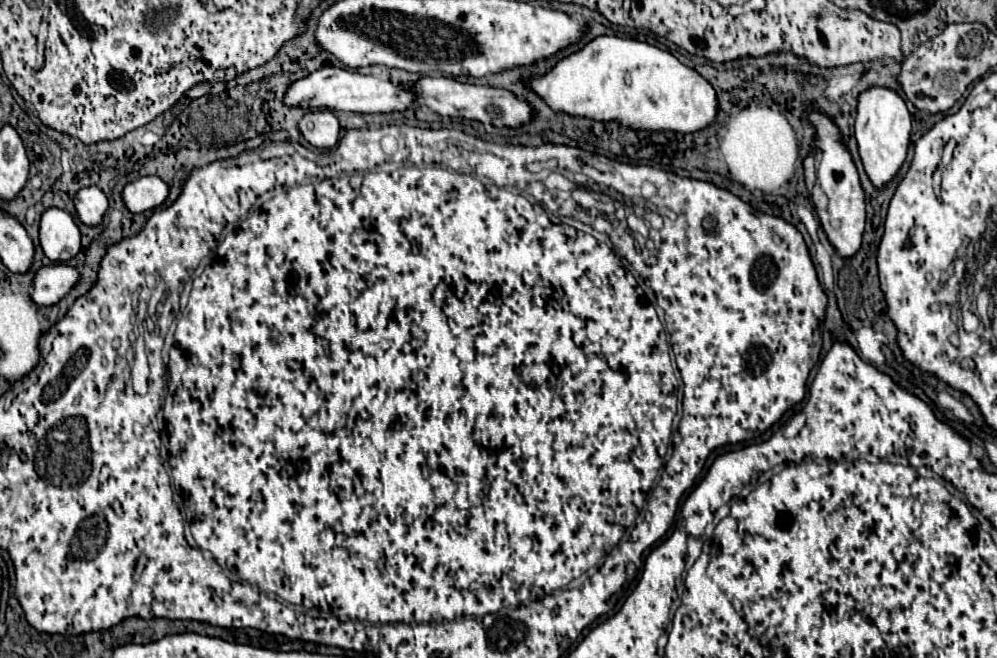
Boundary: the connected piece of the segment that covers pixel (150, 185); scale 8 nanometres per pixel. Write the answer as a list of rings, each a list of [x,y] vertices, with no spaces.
[[[144,176],[124,186],[122,200],[124,206],[138,214],[160,206],[168,196],[168,186],[158,176]]]

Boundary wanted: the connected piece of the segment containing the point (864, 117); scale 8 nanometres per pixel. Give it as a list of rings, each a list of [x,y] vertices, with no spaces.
[[[872,86],[858,96],[858,114],[856,114],[856,140],[864,170],[876,188],[882,188],[890,182],[906,160],[906,150],[910,144],[912,116],[906,108],[902,96],[890,88]]]

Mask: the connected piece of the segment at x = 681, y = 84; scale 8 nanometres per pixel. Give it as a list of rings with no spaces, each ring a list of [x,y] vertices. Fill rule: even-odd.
[[[598,36],[590,40],[578,52],[558,60],[550,72],[530,78],[528,88],[536,92],[552,110],[592,120],[616,120],[618,124],[634,130],[674,130],[688,134],[710,126],[718,112],[714,88],[696,70],[684,66],[668,50],[618,36]]]

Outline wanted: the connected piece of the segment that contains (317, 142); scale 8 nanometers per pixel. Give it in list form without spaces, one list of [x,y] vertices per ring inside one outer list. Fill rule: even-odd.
[[[312,110],[300,120],[300,132],[314,148],[332,148],[338,142],[340,124],[330,110]]]

